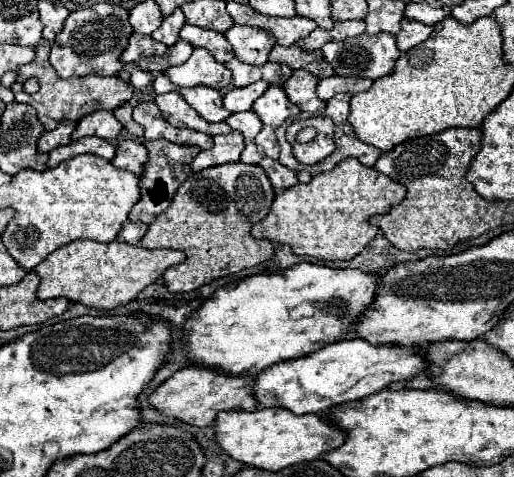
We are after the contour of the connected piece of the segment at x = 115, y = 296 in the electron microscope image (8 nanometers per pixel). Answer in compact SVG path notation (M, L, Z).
M73 241L57 251L53 251L47 259L43 259L35 273L41 283L37 289L39 299L51 297L67 297L73 303L81 303L85 307L95 309L115 309L119 305L127 305L143 291L147 285L155 283L165 269L171 265L179 265L185 261L183 251L173 249L143 249L139 245L125 245L121 241L97 243L97 241Z

